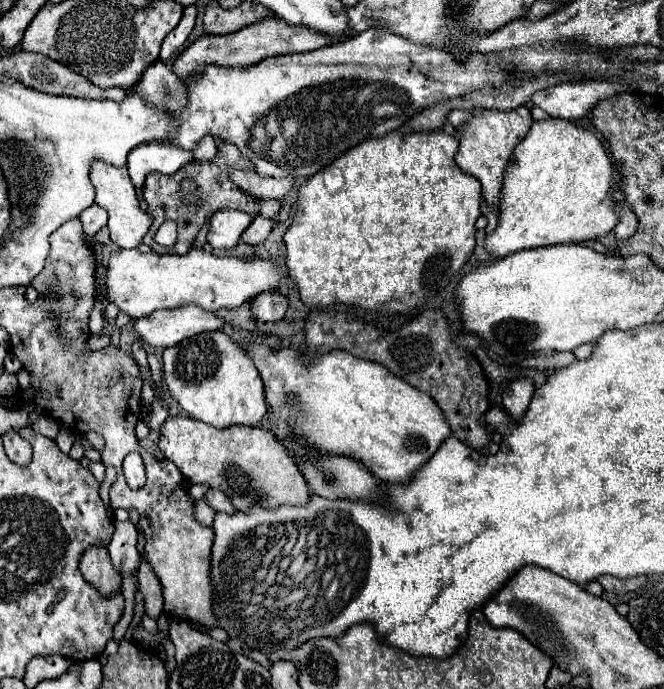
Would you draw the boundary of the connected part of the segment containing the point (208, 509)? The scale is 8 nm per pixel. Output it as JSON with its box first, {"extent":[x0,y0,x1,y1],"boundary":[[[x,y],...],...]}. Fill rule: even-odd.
{"extent":[194,498,216,526],"boundary":[[[202,498],[202,500],[198,500],[198,502],[196,502],[194,514],[196,514],[198,522],[202,522],[204,526],[212,526],[214,516],[216,516],[216,510],[206,502],[206,498]]]}

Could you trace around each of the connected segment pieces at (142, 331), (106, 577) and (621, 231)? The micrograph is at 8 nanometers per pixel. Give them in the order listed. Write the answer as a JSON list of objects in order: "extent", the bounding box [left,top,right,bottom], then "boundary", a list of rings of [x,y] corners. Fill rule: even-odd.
[{"extent":[134,304,222,348],"boundary":[[[192,304],[174,310],[158,310],[150,314],[150,318],[140,318],[140,322],[134,322],[134,330],[146,346],[168,348],[194,334],[220,330],[222,324],[216,312]]]},{"extent":[80,546,122,598],"boundary":[[[104,546],[88,548],[80,560],[80,570],[86,582],[92,584],[100,594],[104,594],[104,598],[110,598],[120,592],[122,578],[114,570],[108,558],[108,550]]]},{"extent":[614,202,638,240],"boundary":[[[616,202],[616,210],[618,210],[618,226],[614,228],[616,232],[616,240],[626,240],[630,238],[634,232],[636,232],[636,226],[638,226],[638,220],[634,216],[634,212],[622,204],[622,202]]]}]

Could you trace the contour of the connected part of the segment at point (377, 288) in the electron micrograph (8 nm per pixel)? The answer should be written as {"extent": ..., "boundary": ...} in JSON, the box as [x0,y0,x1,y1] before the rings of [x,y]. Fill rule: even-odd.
{"extent":[284,132,482,316],"boundary":[[[390,132],[386,138],[376,138],[376,140],[366,140],[360,146],[354,146],[354,150],[348,150],[342,158],[334,160],[328,168],[320,170],[314,174],[302,188],[298,196],[298,208],[292,220],[292,226],[284,234],[284,242],[288,248],[286,254],[286,268],[288,276],[294,280],[300,292],[300,300],[306,306],[330,306],[330,304],[350,304],[350,306],[360,306],[372,312],[378,312],[382,316],[388,314],[410,314],[414,308],[424,306],[426,302],[434,300],[438,292],[442,292],[448,282],[454,278],[454,274],[466,264],[470,254],[474,252],[474,234],[476,234],[476,220],[480,216],[480,196],[482,188],[476,178],[470,174],[464,174],[456,162],[454,154],[458,150],[458,140],[454,136],[440,132]]]}

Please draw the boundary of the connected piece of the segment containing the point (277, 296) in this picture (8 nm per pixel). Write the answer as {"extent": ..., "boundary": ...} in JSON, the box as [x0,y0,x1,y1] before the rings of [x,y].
{"extent":[252,292,288,322],"boundary":[[[262,292],[252,300],[252,314],[264,322],[278,322],[288,310],[288,298],[280,292]]]}

